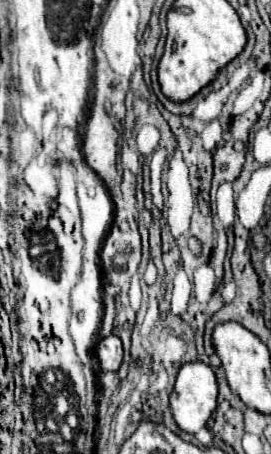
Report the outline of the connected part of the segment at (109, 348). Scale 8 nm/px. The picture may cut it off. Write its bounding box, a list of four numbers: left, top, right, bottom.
[97,334,123,372]

